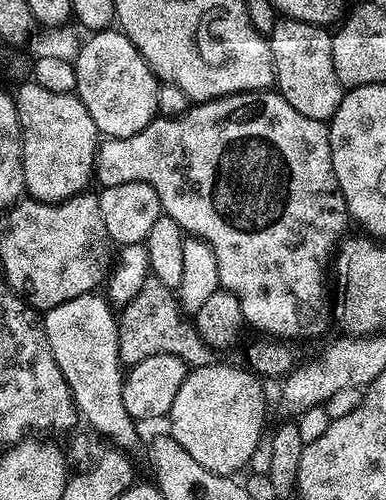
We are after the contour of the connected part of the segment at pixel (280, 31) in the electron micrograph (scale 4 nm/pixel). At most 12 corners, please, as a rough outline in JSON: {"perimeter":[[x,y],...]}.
{"perimeter":[[283,17],[268,35],[277,93],[329,123],[344,88],[326,26]]}

